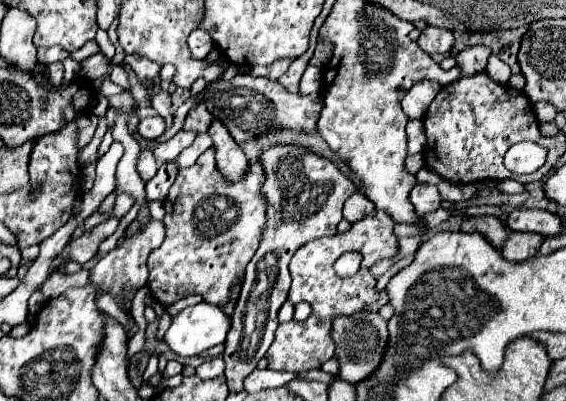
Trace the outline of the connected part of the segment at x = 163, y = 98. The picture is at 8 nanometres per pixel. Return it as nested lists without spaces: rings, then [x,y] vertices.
[[[157,90],[153,96],[151,96],[151,106],[163,116],[167,118],[167,126],[173,124],[173,114],[171,114],[171,96],[167,90]]]

